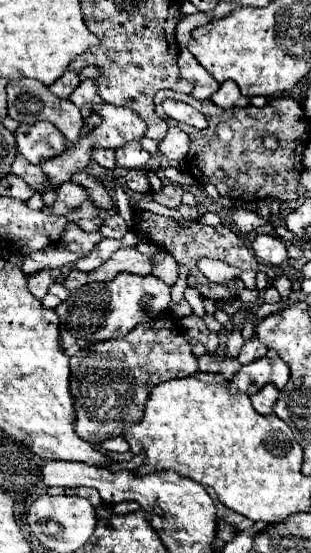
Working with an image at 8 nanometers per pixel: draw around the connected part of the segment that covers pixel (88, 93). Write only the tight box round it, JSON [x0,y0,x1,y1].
[70,81,104,109]

